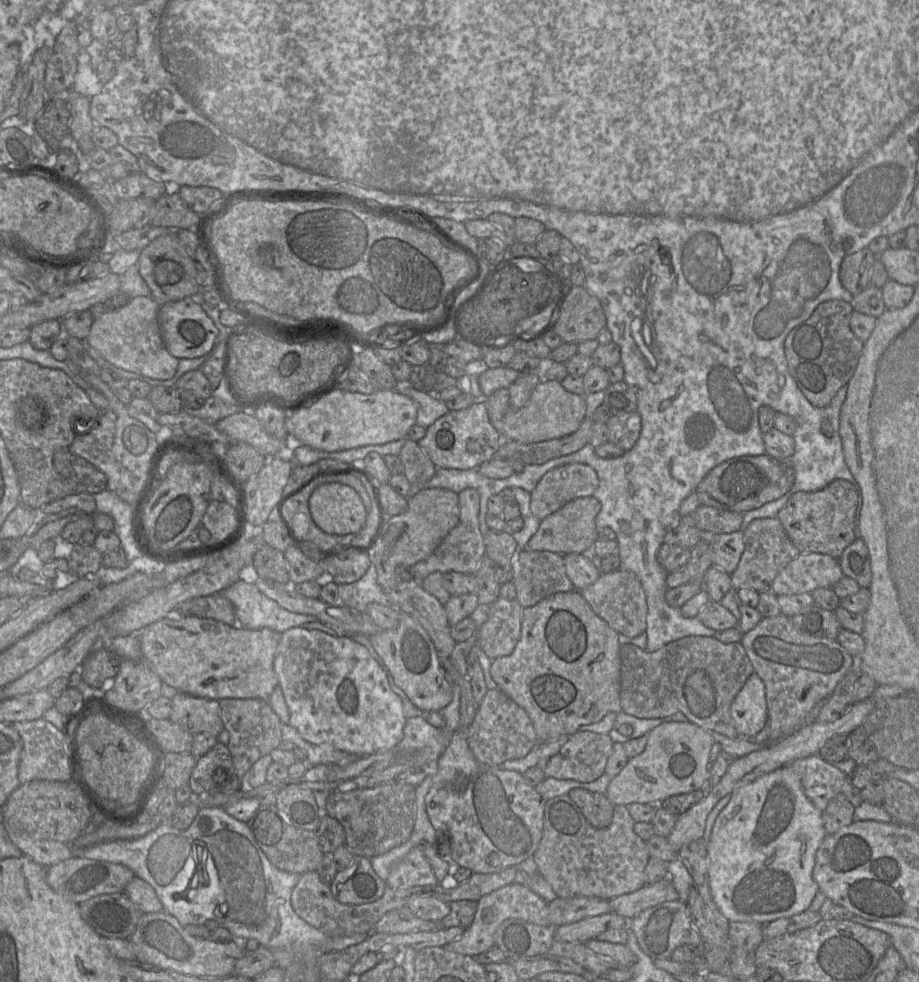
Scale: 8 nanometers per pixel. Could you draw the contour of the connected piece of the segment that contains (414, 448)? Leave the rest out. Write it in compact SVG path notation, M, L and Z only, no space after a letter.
M410 439L406 440L399 458L403 464L404 475L413 485L425 484L435 475L438 469L420 448L418 442Z

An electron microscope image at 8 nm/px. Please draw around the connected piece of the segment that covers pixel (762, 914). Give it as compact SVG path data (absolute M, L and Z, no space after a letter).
M789 765L782 766L772 772L764 774L756 780L736 788L730 797L728 804L717 816L710 839L706 844L708 854L708 876L711 896L720 912L729 922L757 922L766 925L779 918L791 917L800 914L809 907L814 900L819 886L813 878L815 857L824 837L826 836L823 824L823 812L820 811L805 795L799 776Z

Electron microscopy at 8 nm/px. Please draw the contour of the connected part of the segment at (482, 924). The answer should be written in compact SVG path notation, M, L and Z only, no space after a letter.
M513 882L503 886L478 901L472 924L465 929L463 935L446 945L450 951L476 957L495 945L494 935L498 927L507 919L520 919L540 926L550 926L548 903L525 885Z

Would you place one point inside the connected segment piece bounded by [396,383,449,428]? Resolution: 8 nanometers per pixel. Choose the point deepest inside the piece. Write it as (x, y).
(430, 408)

